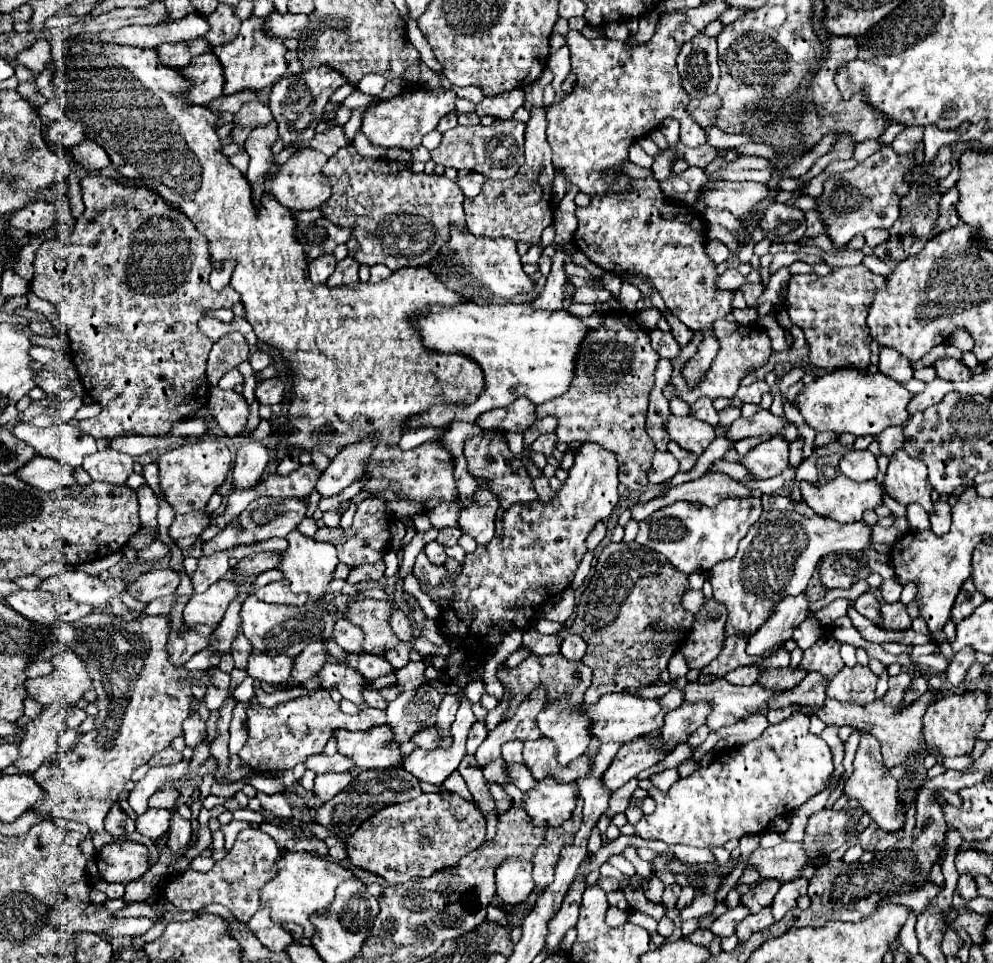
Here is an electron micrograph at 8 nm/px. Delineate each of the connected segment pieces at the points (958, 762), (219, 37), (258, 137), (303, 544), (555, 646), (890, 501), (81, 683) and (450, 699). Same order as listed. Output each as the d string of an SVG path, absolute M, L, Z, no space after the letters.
M962 756L962 758L944 758L944 760L942 760L942 764L944 764L946 768L954 768L954 770L966 770L966 768L970 768L974 762L976 762L976 760L974 760L972 756Z
M220 2L218 8L208 16L208 20L210 20L210 34L206 34L204 38L212 46L222 46L234 40L234 36L240 32L240 18L236 16L236 8L232 4Z
M270 122L266 126L260 126L260 128L254 128L246 140L246 152L250 154L250 166L248 166L248 172L246 172L246 178L250 180L252 184L252 192L254 192L254 202L260 200L262 192L266 190L264 186L264 178L266 178L266 172L270 168L270 164L274 162L272 158L272 152L270 152L270 146L276 142L278 138L278 128L276 128L276 122Z
M294 530L288 534L288 550L284 552L284 556L286 560L282 560L278 570L282 570L286 580L290 580L294 594L306 594L310 600L320 600L328 594L328 586L334 580L334 570L338 566L336 548L332 544L316 542L314 538Z
M530 628L530 630L524 632L522 648L528 650L530 654L544 656L544 654L554 654L554 652L558 652L558 650L560 650L560 642L558 642L554 636L546 636L546 634L540 634L540 632L536 632L534 628Z
M889 495L884 496L884 505L891 511L895 517L903 517L907 514L907 508L904 505L899 504Z
M66 650L54 658L52 674L28 680L26 690L42 706L54 700L70 700L76 704L86 690L92 690L92 678L88 676L86 662L76 652Z
M444 696L442 704L438 708L436 724L442 724L442 728L446 728L446 736L450 736L450 724L454 722L456 710L458 710L458 698L456 696Z

